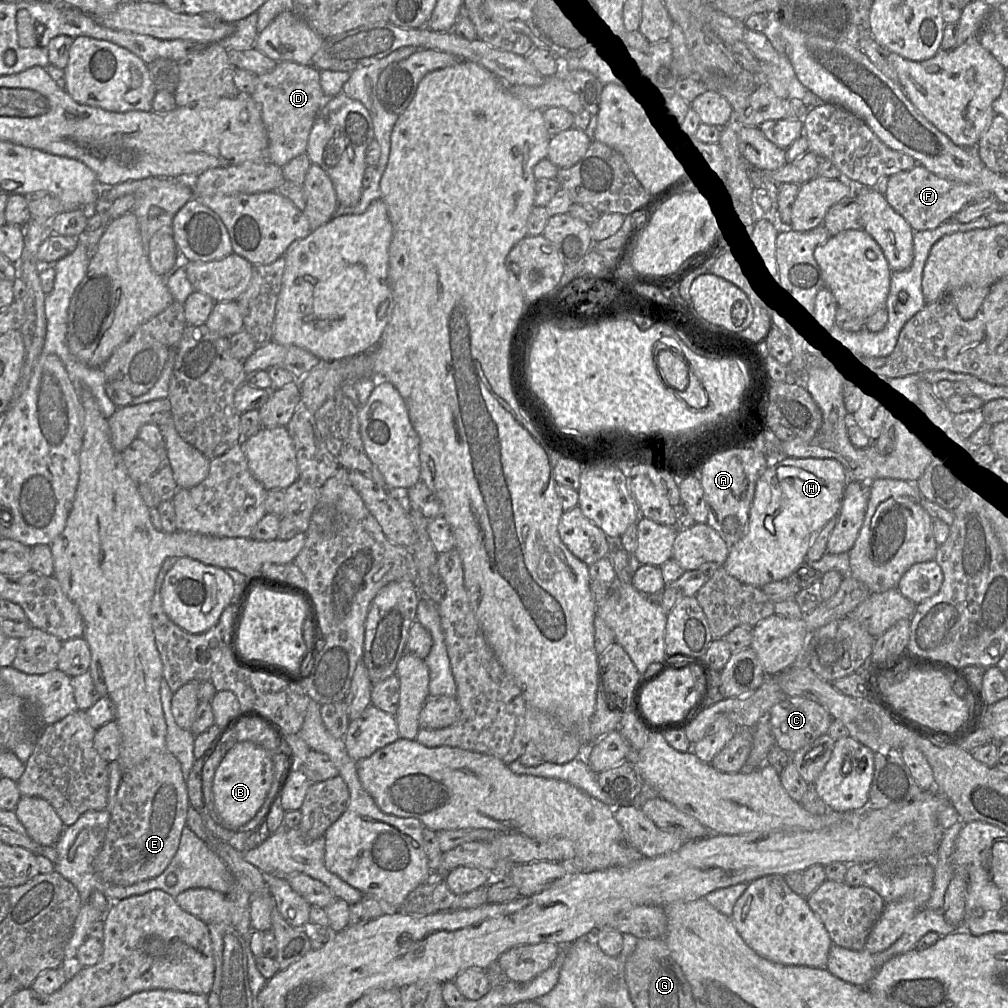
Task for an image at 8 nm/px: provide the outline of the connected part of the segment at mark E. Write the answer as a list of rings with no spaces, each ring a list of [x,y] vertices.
[[[167,749],[155,750],[137,765],[123,771],[104,843],[93,861],[95,874],[103,881],[118,886],[130,886],[159,876],[177,852],[188,808],[187,784],[180,763]]]

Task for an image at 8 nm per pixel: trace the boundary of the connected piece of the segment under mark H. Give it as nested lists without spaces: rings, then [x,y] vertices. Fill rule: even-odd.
[[[784,458],[781,461],[771,461],[756,483],[748,531],[741,540],[730,546],[722,567],[740,582],[757,588],[773,581],[788,579],[806,561],[808,549],[823,527],[839,514],[847,482],[848,476],[843,465],[835,459]]]

